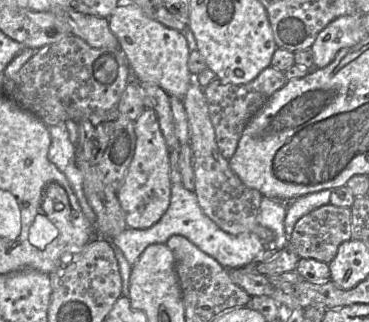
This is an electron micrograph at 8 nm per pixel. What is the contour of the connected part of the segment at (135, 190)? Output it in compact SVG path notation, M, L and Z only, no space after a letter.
M146 108L134 124L136 145L133 159L117 196L125 212L127 227L144 229L154 225L166 212L170 204L171 185L169 148L160 129L159 120L153 109Z

